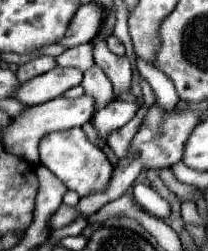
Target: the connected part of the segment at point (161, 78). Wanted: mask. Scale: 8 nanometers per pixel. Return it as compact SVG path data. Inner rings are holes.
M137 61L137 67L139 67L139 73L143 75L143 79L153 87L155 103L159 103L159 107L163 107L163 109L165 107L173 109L173 103L179 103L179 97L175 93L173 81L163 71L159 71L157 67L147 65L143 61Z

